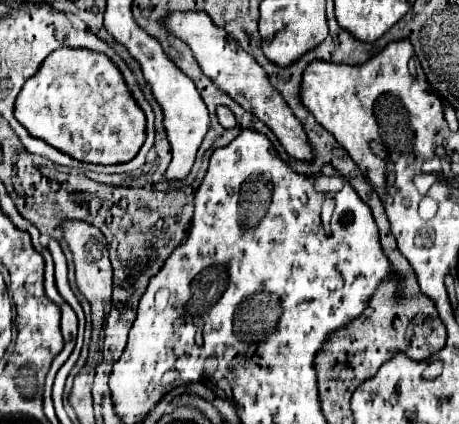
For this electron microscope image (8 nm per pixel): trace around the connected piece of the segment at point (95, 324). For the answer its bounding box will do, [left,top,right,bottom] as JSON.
[60,219,112,357]

